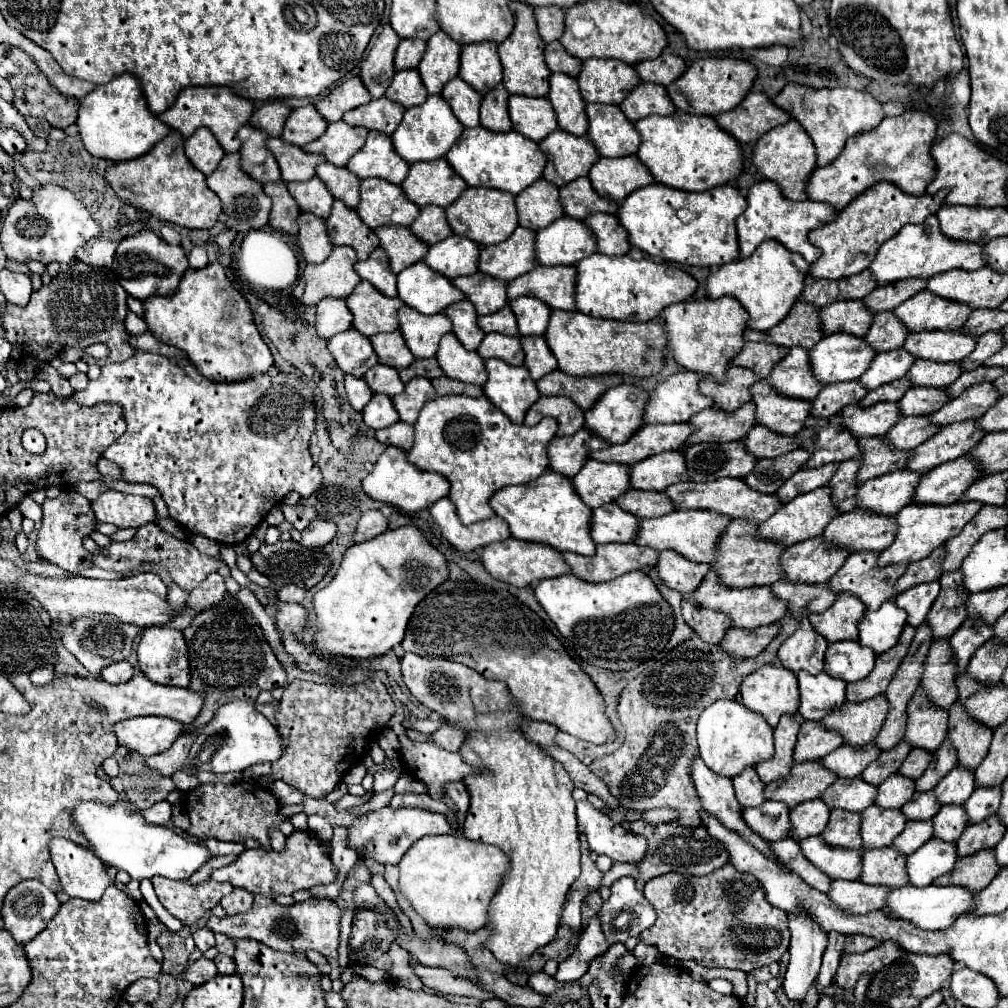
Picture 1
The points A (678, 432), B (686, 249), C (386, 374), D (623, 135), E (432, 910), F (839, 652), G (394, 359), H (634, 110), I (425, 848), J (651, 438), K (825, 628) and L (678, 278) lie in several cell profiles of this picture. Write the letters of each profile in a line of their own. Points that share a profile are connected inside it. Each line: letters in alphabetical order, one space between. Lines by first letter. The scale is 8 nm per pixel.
A J
B
C
D
E I
F
G
H
K
L

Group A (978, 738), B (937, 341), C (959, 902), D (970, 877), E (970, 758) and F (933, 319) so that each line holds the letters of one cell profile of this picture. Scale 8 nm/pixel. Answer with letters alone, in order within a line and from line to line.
A E
B
C
D
F

